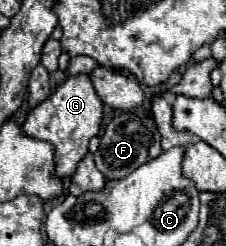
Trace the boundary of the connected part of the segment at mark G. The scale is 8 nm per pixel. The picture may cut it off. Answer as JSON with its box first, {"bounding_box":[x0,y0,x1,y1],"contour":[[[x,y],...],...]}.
{"bounding_box":[21,75,103,179],"contour":[[[75,75],[59,85],[49,99],[45,99],[27,115],[21,133],[33,139],[43,139],[55,147],[55,175],[59,175],[59,179],[65,179],[75,173],[77,163],[89,151],[89,139],[99,133],[101,117],[103,103],[97,97],[91,79],[87,75]]]}

